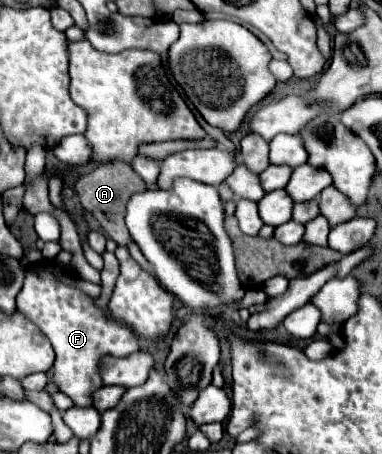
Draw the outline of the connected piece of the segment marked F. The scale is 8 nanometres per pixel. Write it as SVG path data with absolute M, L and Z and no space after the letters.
M39 262L27 270L25 284L17 294L17 310L31 318L51 340L57 356L53 364L55 384L61 392L73 398L75 406L93 406L93 392L103 386L99 360L105 354L125 358L139 352L137 336L131 332L129 326L109 318L95 306L93 298L85 296L81 290L55 280L47 262Z

